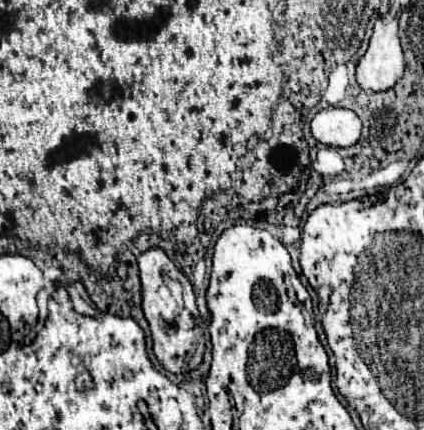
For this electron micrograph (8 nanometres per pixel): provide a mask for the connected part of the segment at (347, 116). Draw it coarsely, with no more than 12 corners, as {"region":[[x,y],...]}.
{"region":[[346,108],[312,118],[312,136],[334,148],[360,138],[360,118]]}

